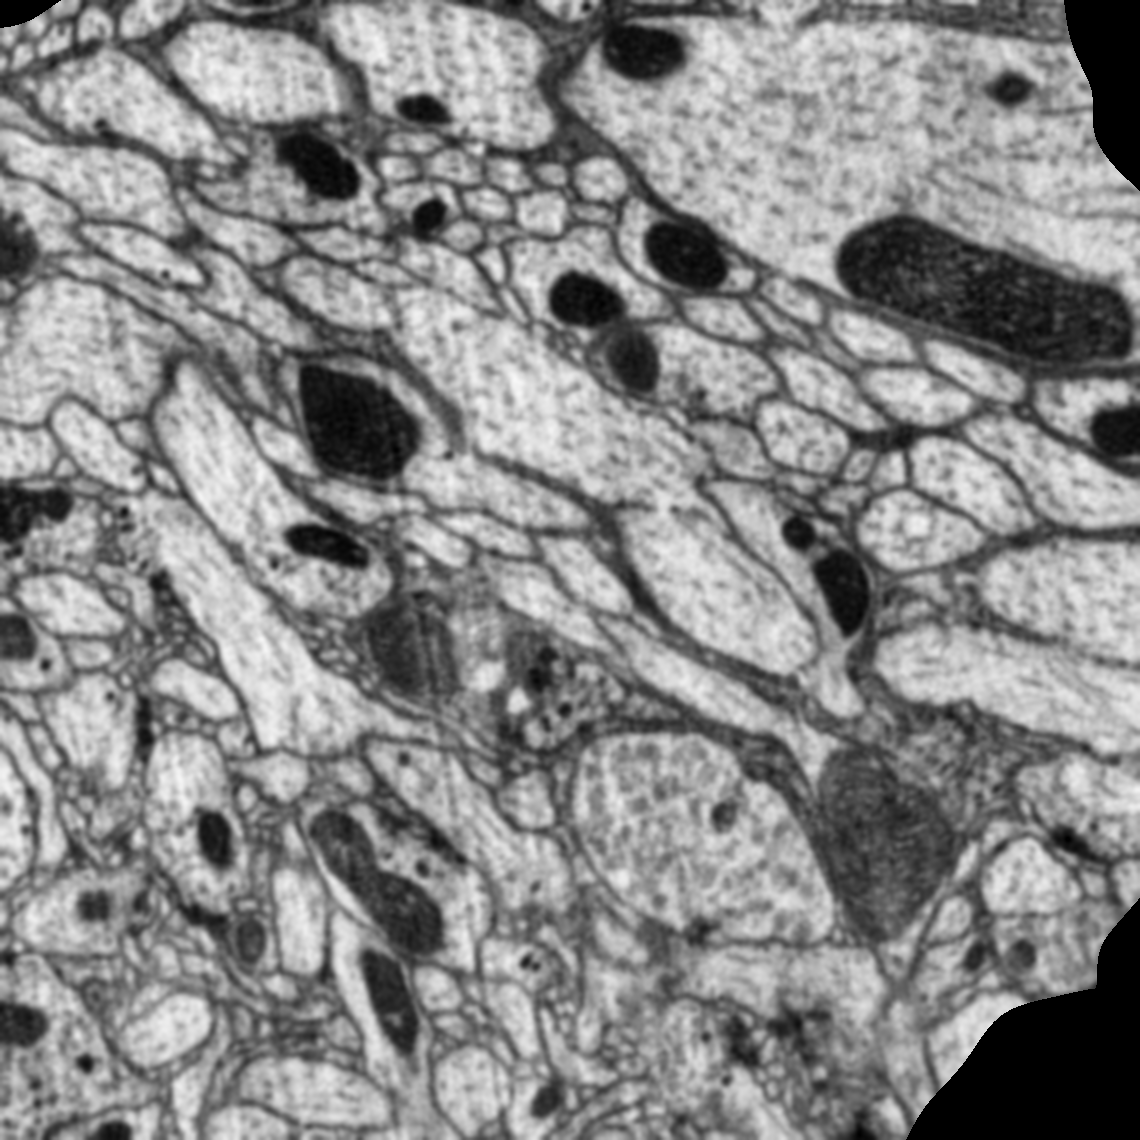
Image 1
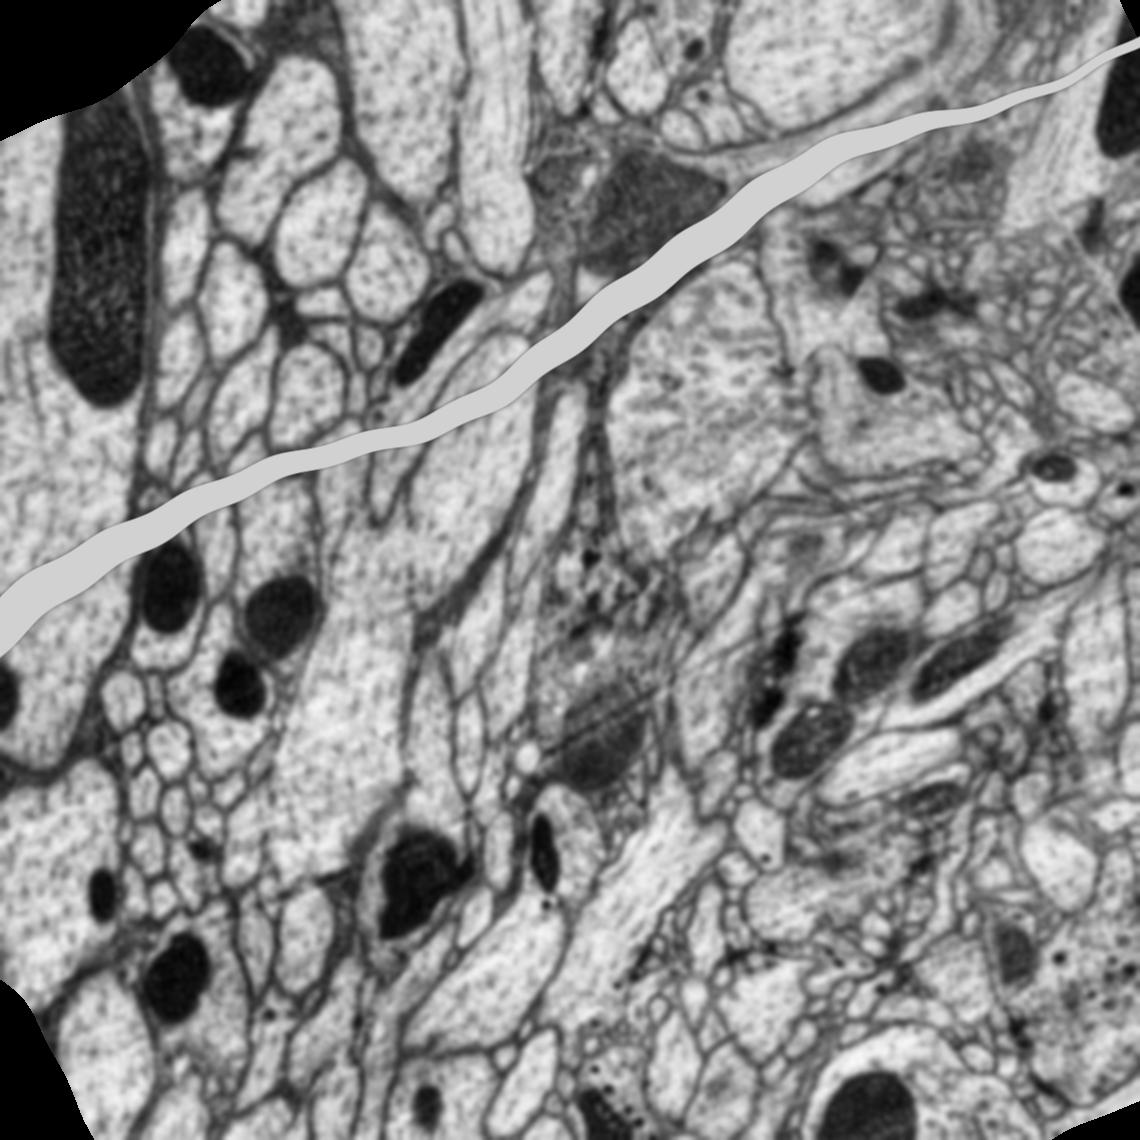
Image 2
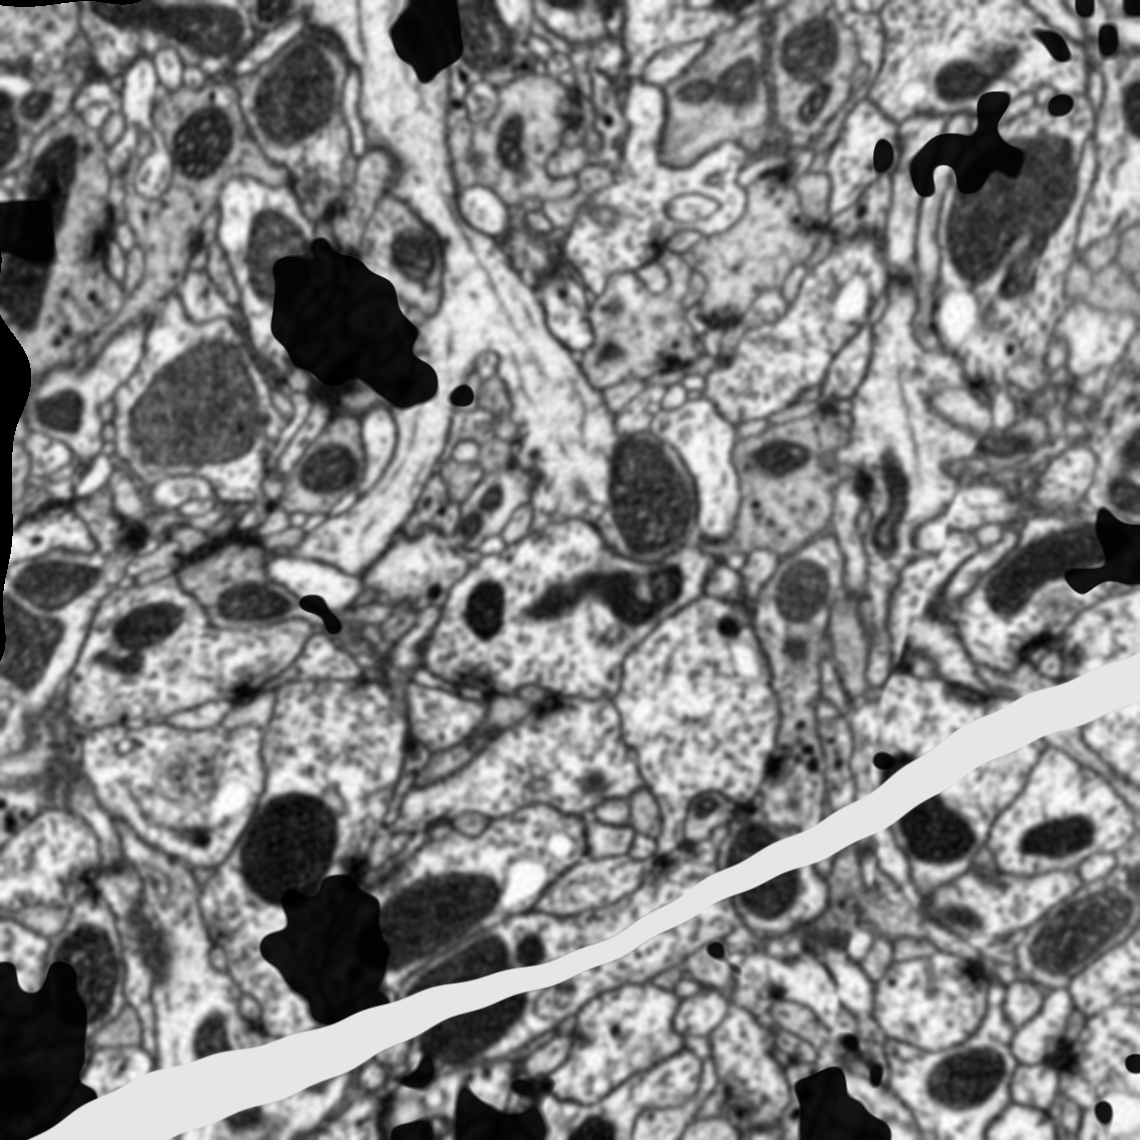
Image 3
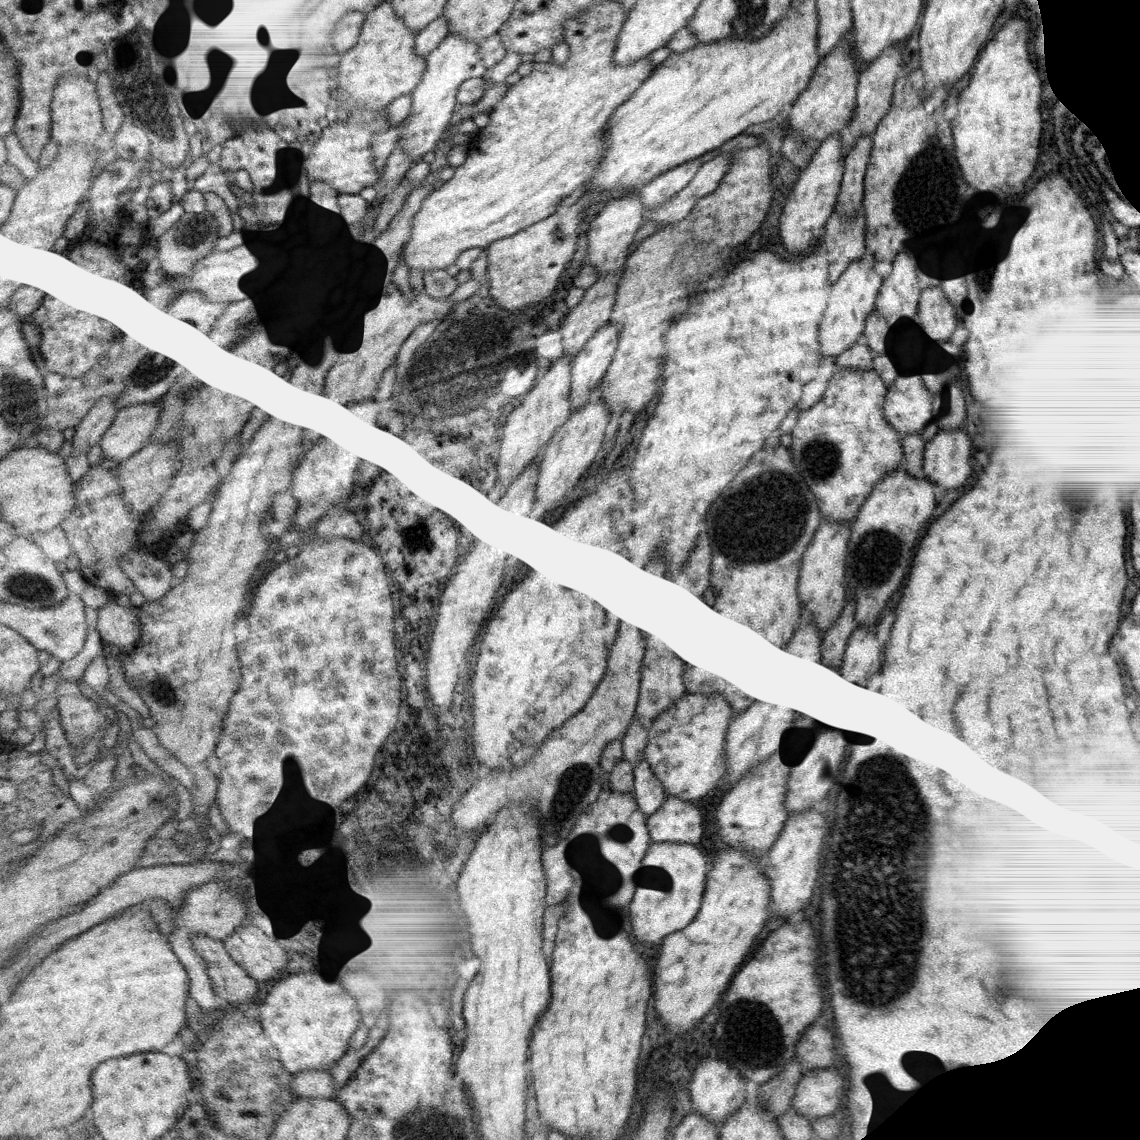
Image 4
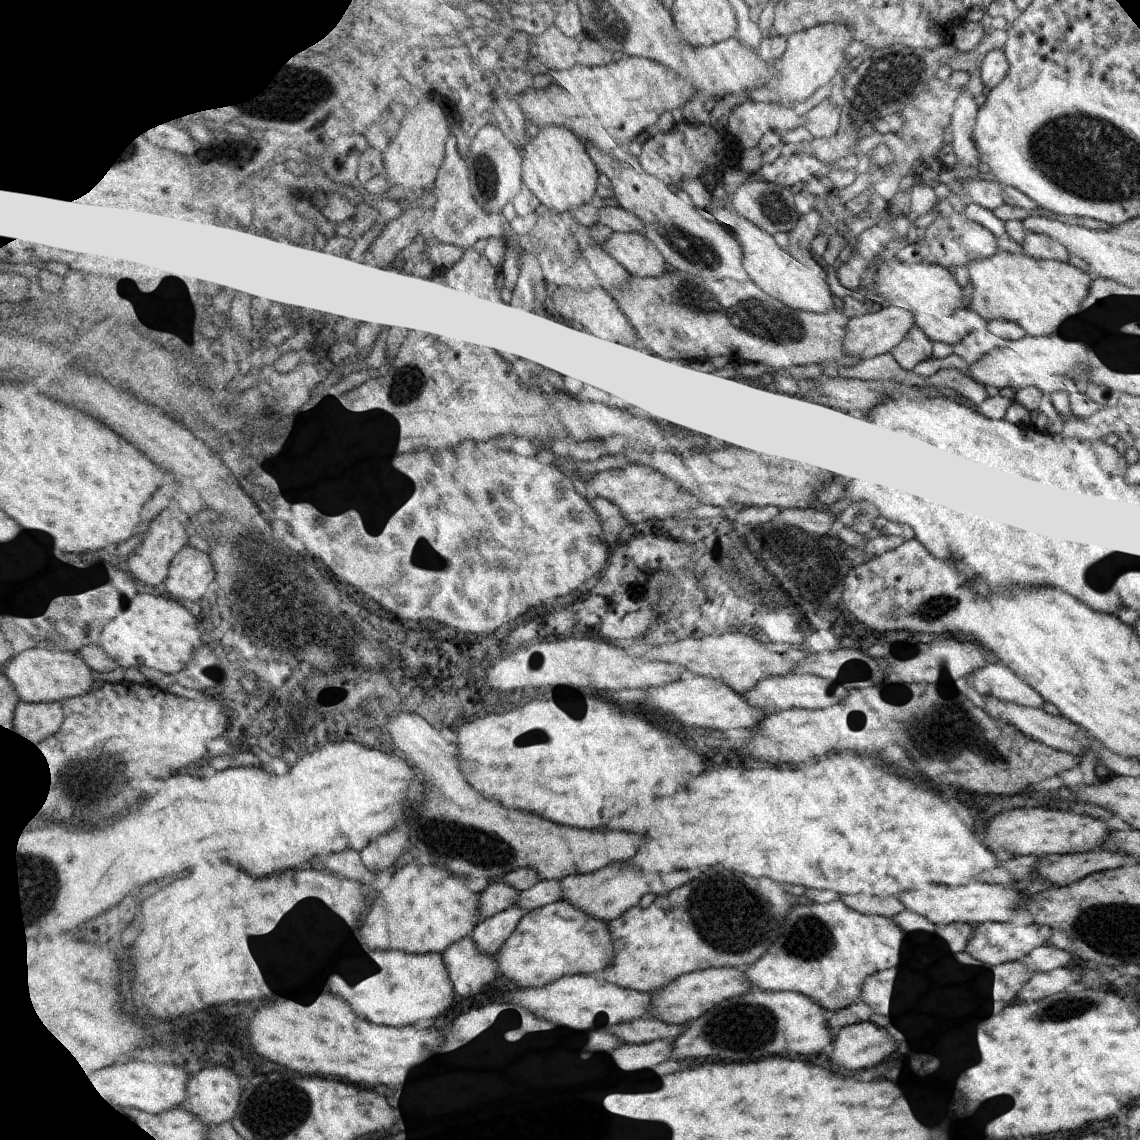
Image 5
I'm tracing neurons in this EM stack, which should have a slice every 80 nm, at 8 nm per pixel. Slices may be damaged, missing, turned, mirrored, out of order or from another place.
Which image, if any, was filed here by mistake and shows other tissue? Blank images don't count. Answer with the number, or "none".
3

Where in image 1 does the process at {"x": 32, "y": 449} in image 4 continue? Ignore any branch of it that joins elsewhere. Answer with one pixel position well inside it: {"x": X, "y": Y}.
{"x": 472, "y": 1086}

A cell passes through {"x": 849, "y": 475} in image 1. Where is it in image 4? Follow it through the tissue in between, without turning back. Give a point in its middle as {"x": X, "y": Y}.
{"x": 650, "y": 792}

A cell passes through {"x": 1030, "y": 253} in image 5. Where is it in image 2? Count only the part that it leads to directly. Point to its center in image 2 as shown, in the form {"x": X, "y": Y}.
{"x": 805, "y": 1033}

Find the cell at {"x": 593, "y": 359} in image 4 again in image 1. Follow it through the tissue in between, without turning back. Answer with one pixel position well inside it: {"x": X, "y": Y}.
{"x": 485, "y": 530}

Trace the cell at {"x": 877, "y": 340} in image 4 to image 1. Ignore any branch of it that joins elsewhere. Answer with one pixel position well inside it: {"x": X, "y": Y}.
{"x": 466, "y": 233}

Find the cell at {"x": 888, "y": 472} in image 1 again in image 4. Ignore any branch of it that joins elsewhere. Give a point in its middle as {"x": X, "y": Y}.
{"x": 680, "y": 822}

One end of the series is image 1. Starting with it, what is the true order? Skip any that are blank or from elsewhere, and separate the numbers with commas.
1, 2, 5, 4

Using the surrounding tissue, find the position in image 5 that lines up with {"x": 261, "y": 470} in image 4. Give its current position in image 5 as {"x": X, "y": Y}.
{"x": 643, "y": 436}

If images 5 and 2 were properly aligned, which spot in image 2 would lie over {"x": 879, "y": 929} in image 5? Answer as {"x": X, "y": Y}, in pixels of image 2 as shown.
{"x": 231, "y": 765}

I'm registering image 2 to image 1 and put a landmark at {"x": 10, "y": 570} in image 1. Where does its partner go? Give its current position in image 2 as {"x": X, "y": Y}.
{"x": 661, "y": 1115}

